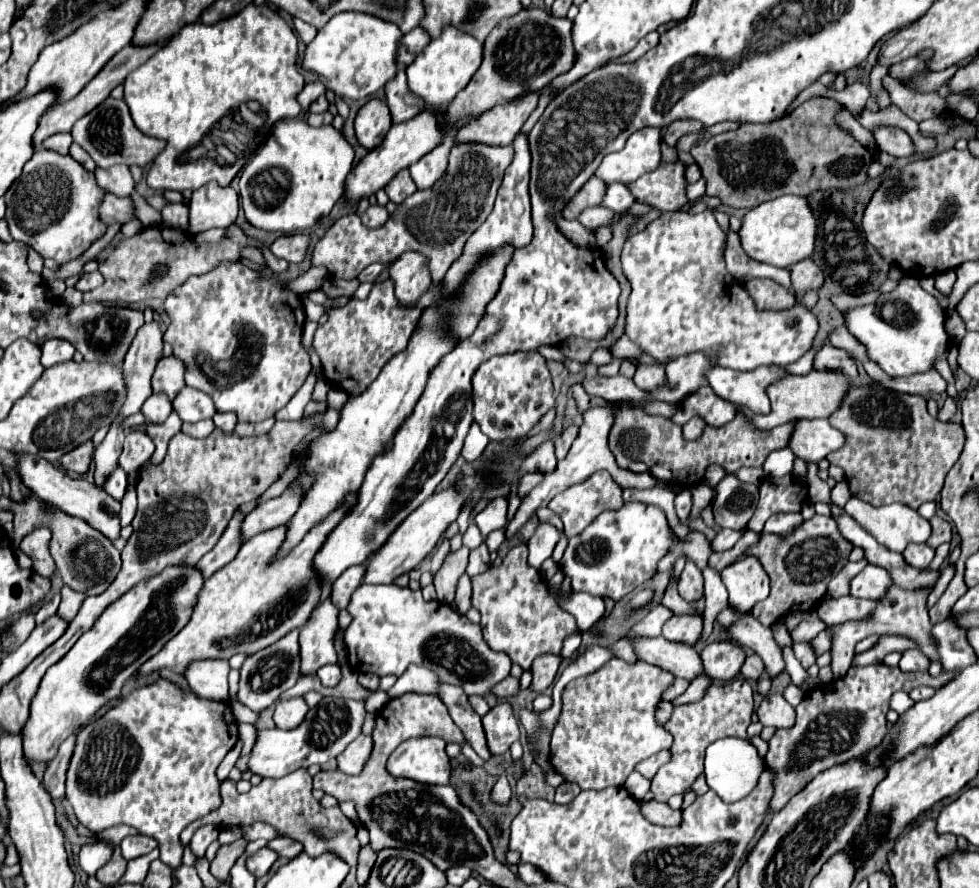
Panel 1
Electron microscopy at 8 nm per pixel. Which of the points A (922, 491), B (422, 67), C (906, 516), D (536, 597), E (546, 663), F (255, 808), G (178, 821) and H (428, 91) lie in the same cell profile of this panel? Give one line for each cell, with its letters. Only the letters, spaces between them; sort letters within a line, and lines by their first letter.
A
B H
C
D
E
F
G

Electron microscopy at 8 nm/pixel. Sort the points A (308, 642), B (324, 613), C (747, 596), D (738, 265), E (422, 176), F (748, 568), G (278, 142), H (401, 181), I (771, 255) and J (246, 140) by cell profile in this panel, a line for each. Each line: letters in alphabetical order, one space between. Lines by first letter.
A B
C F
D
E
G
H
I
J

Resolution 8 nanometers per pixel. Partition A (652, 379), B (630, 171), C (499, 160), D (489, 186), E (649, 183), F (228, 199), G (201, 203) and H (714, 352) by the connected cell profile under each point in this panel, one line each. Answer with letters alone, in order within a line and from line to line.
A
B
C D
E
F G
H

